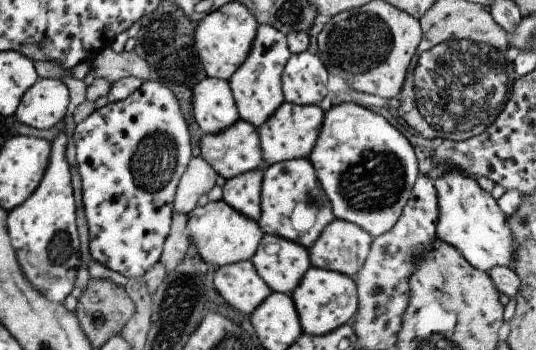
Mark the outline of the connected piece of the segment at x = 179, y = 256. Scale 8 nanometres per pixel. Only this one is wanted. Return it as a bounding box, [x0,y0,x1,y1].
[159,212,189,272]

